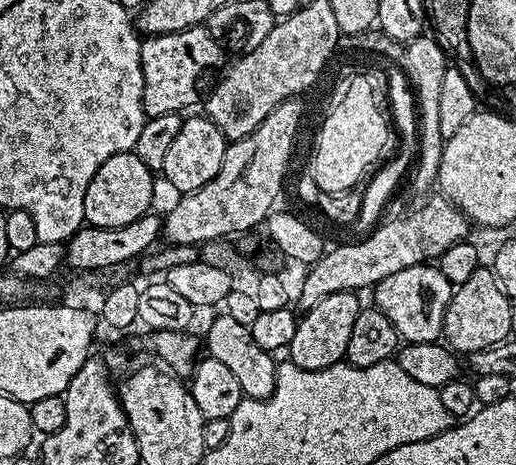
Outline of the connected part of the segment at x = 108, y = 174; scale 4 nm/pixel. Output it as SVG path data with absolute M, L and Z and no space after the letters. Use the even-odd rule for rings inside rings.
M128 152L109 156L109 160L97 168L97 176L93 176L93 180L89 180L89 188L85 188L83 220L88 227L96 230L121 228L125 224L133 224L133 220L144 217L151 210L155 178L137 155L138 153Z

